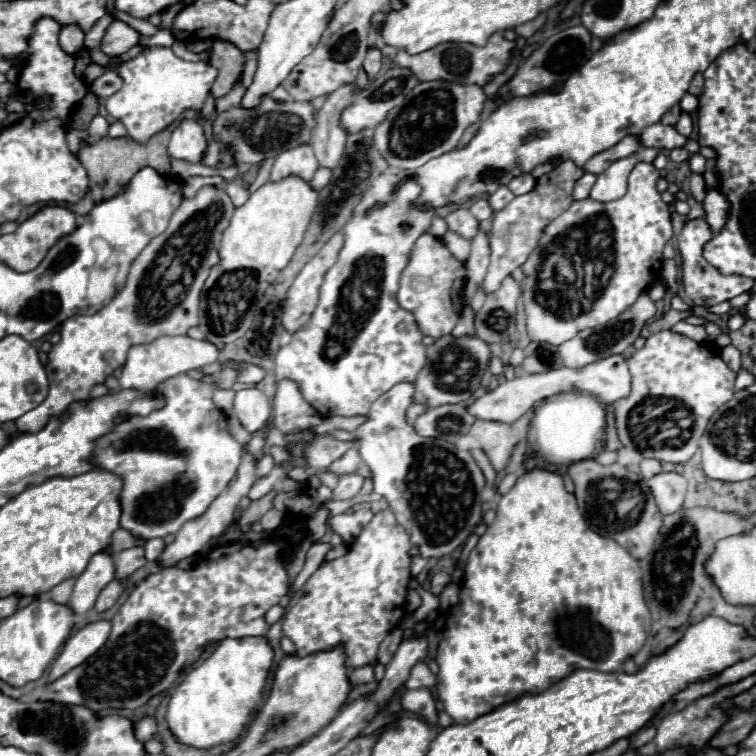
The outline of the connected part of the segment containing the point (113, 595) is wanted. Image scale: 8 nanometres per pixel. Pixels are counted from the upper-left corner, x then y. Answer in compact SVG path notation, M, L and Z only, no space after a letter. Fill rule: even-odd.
M113 580L113 582L109 582L103 590L101 590L101 594L99 594L99 598L97 598L97 602L95 602L95 610L97 612L105 612L105 610L109 610L115 602L117 602L117 598L121 596L121 582L117 582L117 580Z

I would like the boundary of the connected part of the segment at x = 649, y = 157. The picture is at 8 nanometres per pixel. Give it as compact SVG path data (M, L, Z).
M639 148L639 152L635 152L627 158L615 160L605 172L601 172L597 176L597 182L593 184L593 190L591 190L589 198L597 200L597 202L619 200L627 192L627 178L631 174L631 170L639 162L653 162L657 154L659 154L657 148Z

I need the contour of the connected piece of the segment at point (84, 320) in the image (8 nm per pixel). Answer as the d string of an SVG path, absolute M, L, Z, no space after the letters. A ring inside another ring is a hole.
M205 186L197 192L195 198L185 198L181 206L173 212L169 226L163 234L155 236L145 250L135 258L131 264L127 282L123 290L97 314L93 316L71 316L71 320L65 320L61 326L61 340L53 345L48 353L47 376L49 376L49 394L37 408L29 410L21 418L15 420L19 432L39 432L51 416L61 416L67 406L75 400L87 400L89 392L95 384L103 384L107 376L113 374L115 368L125 364L127 352L135 344L149 344L157 340L159 336L175 336L185 334L191 326L197 326L199 322L199 294L203 288L203 282L209 274L209 268L213 268L219 260L217 248L223 230L227 228L231 216L235 212L235 206L231 204L229 196L223 190L217 190L213 186Z

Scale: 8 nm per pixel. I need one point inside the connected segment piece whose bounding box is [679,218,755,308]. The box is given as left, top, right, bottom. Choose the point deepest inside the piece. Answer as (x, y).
(704, 284)

